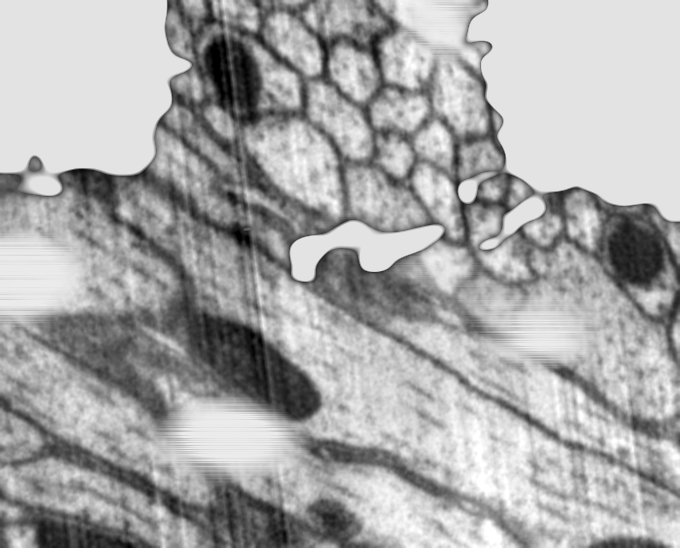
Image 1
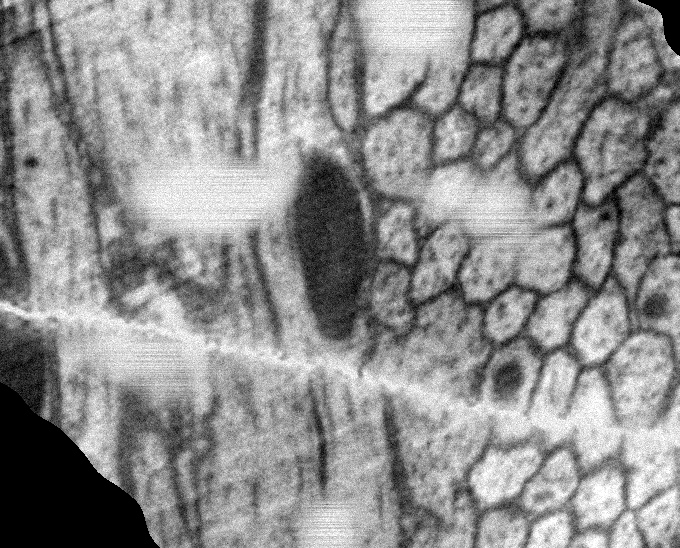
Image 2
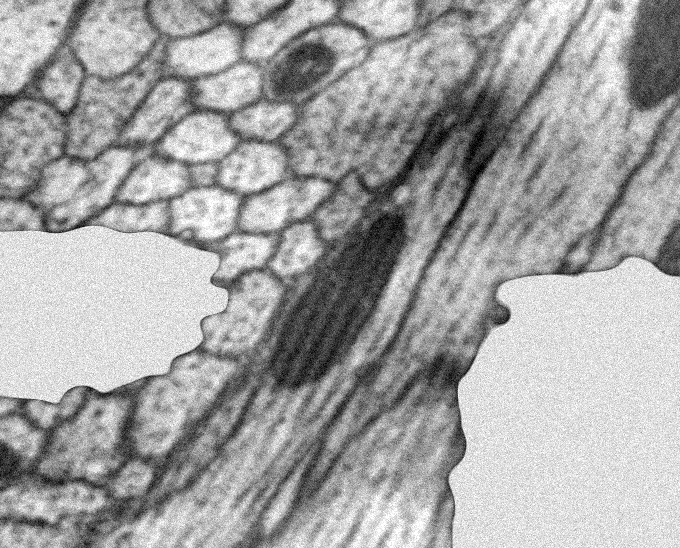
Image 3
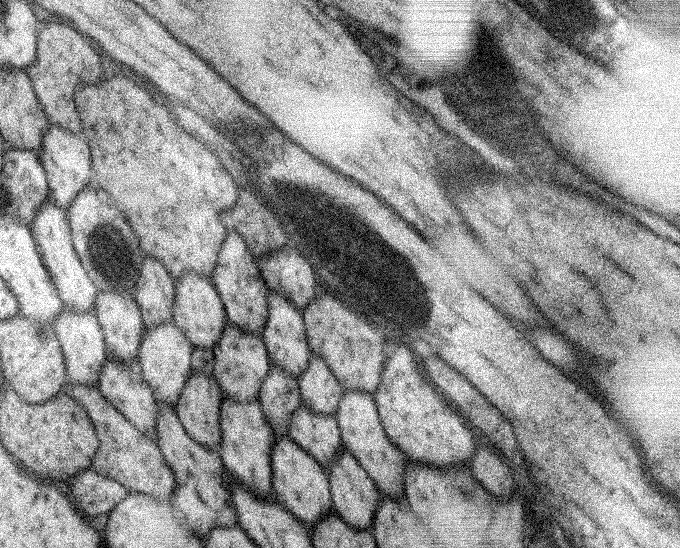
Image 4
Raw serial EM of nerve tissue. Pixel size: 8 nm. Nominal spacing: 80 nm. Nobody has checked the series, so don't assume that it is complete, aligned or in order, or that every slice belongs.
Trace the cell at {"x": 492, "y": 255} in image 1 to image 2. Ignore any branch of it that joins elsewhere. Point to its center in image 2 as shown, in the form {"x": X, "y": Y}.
{"x": 442, "y": 253}

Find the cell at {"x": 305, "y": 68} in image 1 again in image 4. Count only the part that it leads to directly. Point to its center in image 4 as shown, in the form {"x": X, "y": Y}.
{"x": 403, "y": 542}

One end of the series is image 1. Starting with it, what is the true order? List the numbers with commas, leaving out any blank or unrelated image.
1, 4, 3, 2

